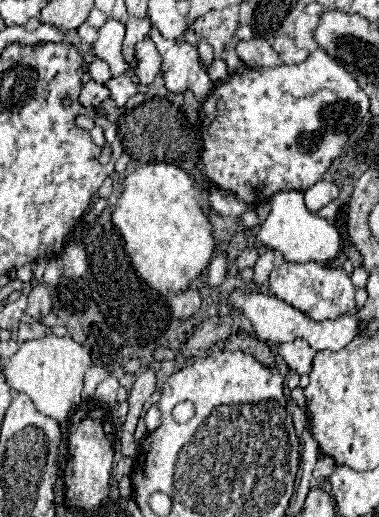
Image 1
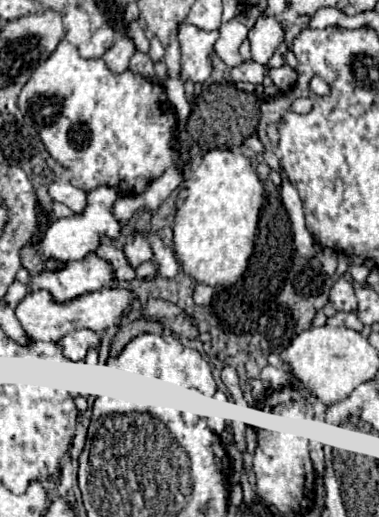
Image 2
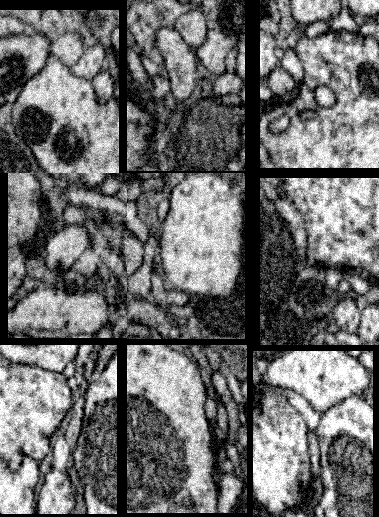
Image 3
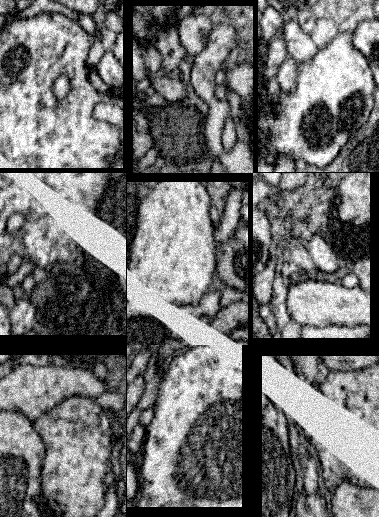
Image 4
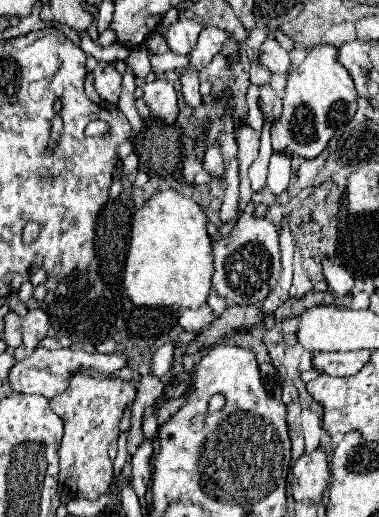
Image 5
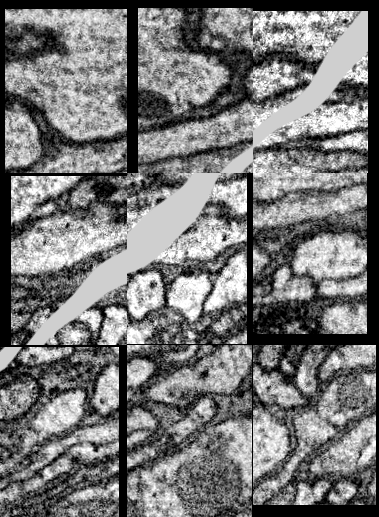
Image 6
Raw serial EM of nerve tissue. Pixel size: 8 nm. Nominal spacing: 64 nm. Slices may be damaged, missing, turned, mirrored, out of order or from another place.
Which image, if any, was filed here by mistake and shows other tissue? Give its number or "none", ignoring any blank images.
6

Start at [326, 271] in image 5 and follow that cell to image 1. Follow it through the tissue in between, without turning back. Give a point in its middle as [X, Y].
[290, 227]

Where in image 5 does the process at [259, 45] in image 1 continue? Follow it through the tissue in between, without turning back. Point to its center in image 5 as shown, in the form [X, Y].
[272, 106]

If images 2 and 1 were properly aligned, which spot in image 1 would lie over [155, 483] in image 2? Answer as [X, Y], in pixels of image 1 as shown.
[218, 476]

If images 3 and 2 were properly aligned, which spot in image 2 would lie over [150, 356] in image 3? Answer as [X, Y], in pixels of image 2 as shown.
[159, 350]

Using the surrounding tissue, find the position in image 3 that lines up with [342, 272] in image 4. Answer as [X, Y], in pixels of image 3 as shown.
[37, 277]

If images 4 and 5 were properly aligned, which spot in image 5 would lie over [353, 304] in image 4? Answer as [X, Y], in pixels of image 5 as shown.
[361, 325]

